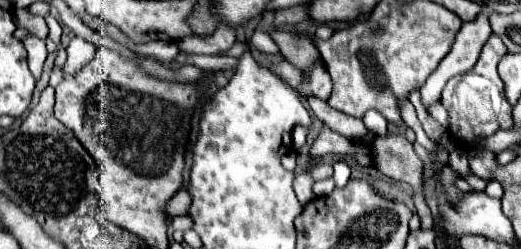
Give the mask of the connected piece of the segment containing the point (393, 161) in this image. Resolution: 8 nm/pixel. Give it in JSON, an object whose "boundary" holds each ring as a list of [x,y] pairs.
{"boundary":[[[388,134],[384,138],[374,140],[372,158],[380,172],[390,176],[392,180],[406,182],[414,188],[414,204],[416,204],[416,212],[422,218],[422,228],[432,226],[434,218],[422,190],[424,168],[414,146],[402,134],[392,134],[392,136]]]}

